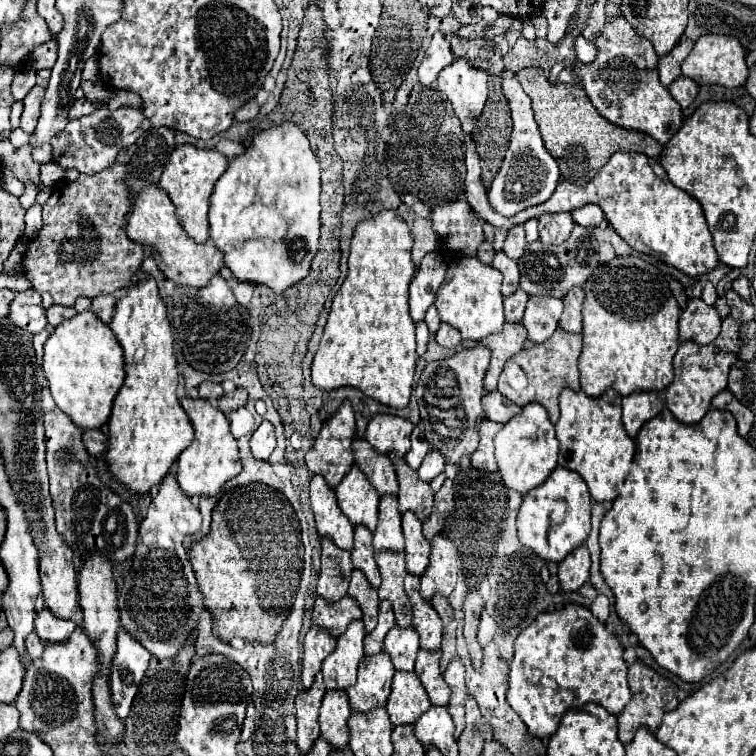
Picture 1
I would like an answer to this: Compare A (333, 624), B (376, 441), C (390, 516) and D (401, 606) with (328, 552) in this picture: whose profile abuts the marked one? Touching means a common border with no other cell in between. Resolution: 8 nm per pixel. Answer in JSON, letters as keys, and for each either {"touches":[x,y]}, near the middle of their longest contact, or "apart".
{"A":{"touches":[330,601]},"B":"apart","C":"apart","D":"apart"}

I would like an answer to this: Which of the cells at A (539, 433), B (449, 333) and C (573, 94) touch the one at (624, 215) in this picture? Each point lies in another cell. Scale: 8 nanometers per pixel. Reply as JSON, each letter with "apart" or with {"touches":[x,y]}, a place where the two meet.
{"A":"apart","B":"apart","C":{"touches":[605,164]}}

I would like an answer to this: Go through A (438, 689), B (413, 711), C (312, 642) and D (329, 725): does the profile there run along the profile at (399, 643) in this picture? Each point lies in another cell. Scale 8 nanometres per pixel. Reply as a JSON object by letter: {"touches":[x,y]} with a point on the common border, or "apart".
{"A":{"touches":[416,658]},"B":{"touches":[405,671]},"C":"apart","D":"apart"}

